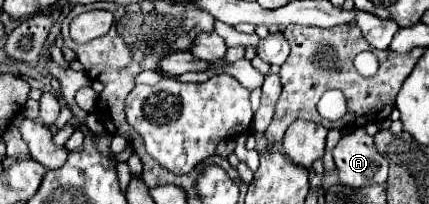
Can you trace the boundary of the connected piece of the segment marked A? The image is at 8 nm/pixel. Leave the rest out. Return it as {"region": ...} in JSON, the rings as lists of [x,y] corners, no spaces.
{"region":[[[354,129],[344,135],[332,151],[334,163],[338,167],[340,183],[346,187],[368,187],[386,183],[388,161],[376,151],[372,137],[366,129]]]}

